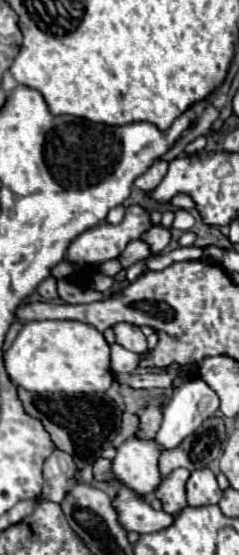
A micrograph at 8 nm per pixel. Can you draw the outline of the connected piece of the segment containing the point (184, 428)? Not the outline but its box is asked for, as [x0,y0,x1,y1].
[156,377,218,447]

